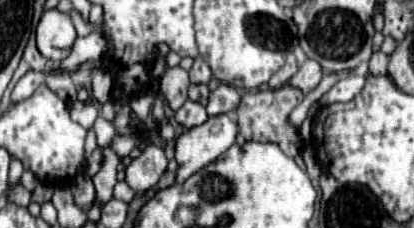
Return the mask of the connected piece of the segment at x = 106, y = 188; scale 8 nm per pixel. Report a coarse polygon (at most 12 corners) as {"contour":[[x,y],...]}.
{"contour":[[105,147],[93,177],[101,207],[113,197],[119,157]]}

